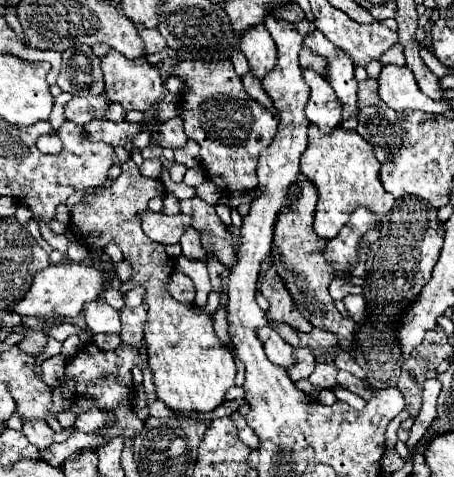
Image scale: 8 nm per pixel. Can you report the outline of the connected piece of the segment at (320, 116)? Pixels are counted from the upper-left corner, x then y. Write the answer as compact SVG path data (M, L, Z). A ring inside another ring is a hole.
M303 71L303 77L311 87L311 97L305 105L305 117L311 125L317 125L319 131L327 135L339 125L341 103L331 85L321 79L321 75L313 75L313 71Z

